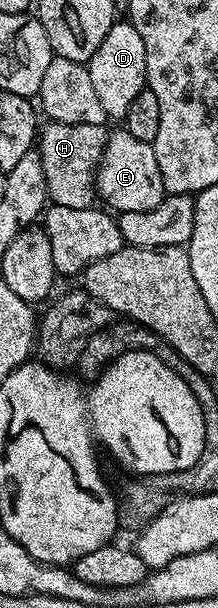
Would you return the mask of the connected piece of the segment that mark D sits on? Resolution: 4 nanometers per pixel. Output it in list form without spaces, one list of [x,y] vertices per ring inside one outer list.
[[[120,18],[110,26],[106,38],[102,38],[102,46],[98,46],[86,67],[90,74],[90,83],[94,85],[94,94],[98,94],[98,102],[102,102],[105,117],[127,117],[134,98],[138,98],[140,91],[146,87],[146,42],[142,40],[142,34],[138,34],[131,20]]]

